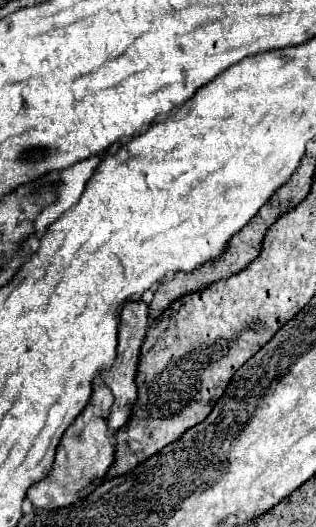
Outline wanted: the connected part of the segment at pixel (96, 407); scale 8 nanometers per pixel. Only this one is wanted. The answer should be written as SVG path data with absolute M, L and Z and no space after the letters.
M96 380L92 384L90 402L80 412L80 416L70 424L70 428L64 432L58 444L52 472L48 474L46 480L42 478L28 490L28 498L36 508L58 510L58 508L70 506L82 496L90 494L104 480L110 464L114 462L114 442L110 440L110 432L108 432L108 412L110 412L112 400L114 398L108 386Z

